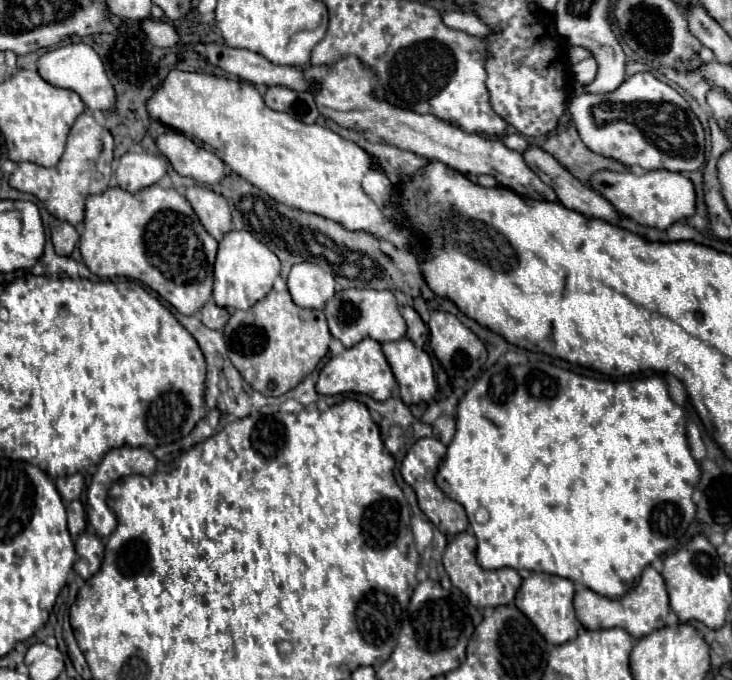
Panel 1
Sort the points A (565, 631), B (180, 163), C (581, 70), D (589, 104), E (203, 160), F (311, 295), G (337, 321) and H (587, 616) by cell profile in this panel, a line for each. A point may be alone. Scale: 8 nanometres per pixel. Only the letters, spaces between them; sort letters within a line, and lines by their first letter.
A
B E
C
D
F
G
H

